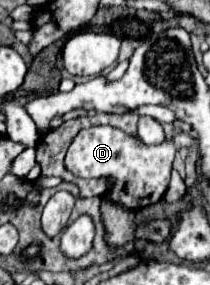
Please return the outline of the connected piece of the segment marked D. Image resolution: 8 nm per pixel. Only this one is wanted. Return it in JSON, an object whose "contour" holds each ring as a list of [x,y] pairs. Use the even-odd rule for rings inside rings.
{"contour":[[[93,125],[89,129],[81,129],[65,153],[67,171],[77,177],[109,177],[113,185],[107,191],[107,199],[131,209],[141,209],[157,203],[169,185],[171,167],[145,167],[147,147],[137,137],[127,137],[123,131],[111,125]]]}

